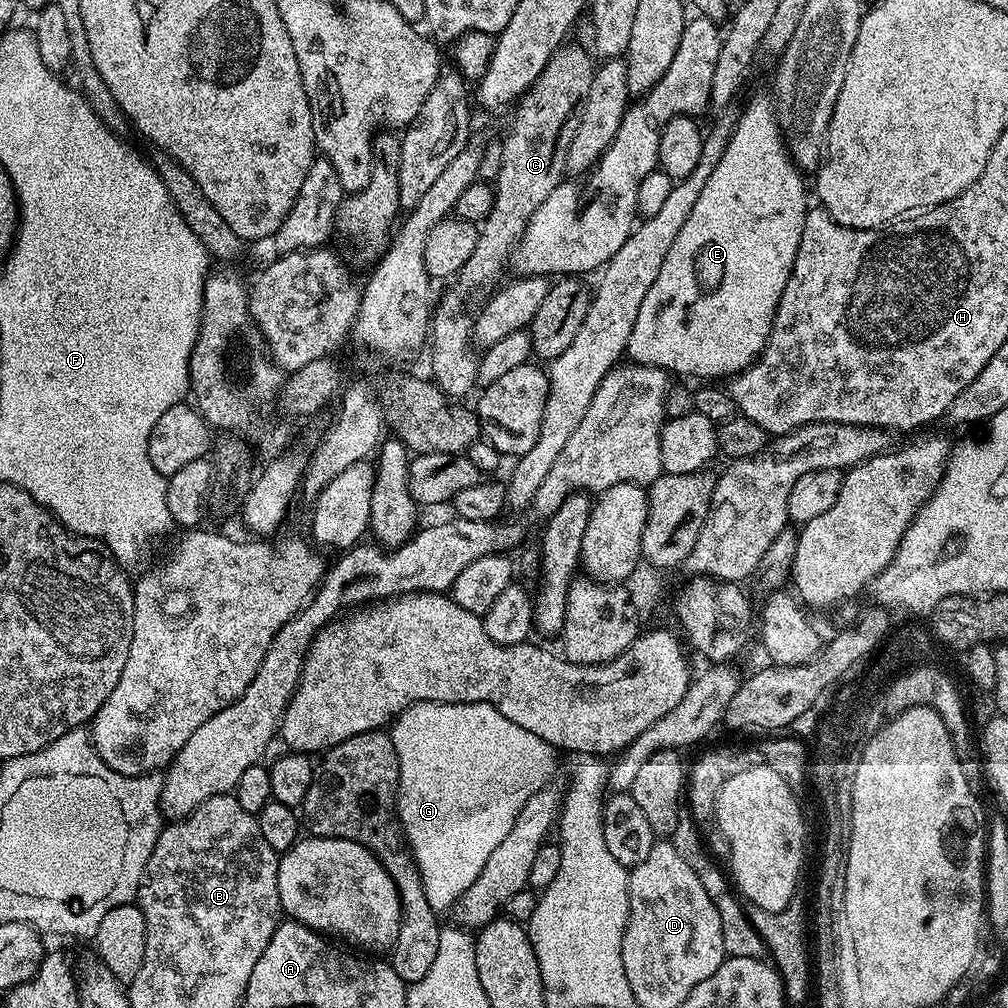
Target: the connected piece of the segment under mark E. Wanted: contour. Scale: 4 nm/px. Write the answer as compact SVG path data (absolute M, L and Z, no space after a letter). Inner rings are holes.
M754 97L739 113L718 166L711 171L690 218L674 239L654 286L638 309L626 353L631 363L653 364L669 374L693 372L705 376L705 381L716 382L719 376L740 375L755 362L768 341L776 307L798 254L798 242L802 242L810 192L804 189L800 176L801 169L793 164L776 120L775 103L769 97Z

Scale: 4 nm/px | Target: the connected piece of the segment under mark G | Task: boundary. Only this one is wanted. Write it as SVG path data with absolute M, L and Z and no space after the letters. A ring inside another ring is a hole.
M412 704L396 717L390 735L400 759L396 817L420 871L426 902L439 909L440 896L458 898L474 886L474 878L482 874L482 866L486 866L490 854L514 830L522 806L535 792L549 787L548 779L556 772L558 752L538 738L538 734L530 734L530 730L522 730L522 726L510 722L493 704Z

